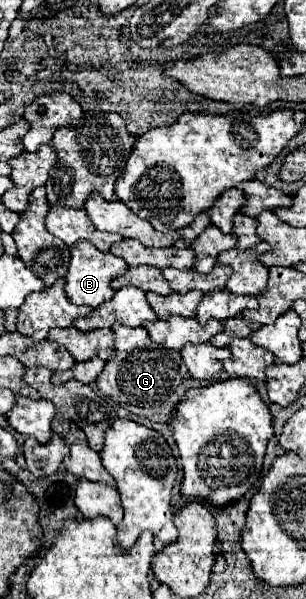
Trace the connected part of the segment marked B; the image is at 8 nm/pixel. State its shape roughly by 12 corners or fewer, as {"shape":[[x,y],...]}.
{"shape":[[76,243],[66,293],[76,305],[102,307],[124,259]]}

